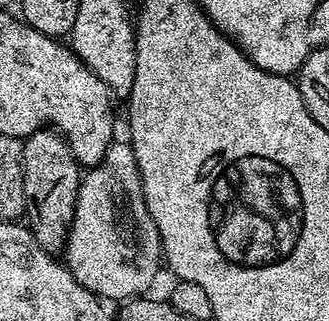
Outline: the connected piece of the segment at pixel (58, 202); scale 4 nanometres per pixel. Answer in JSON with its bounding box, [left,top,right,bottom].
[22,128,80,254]

